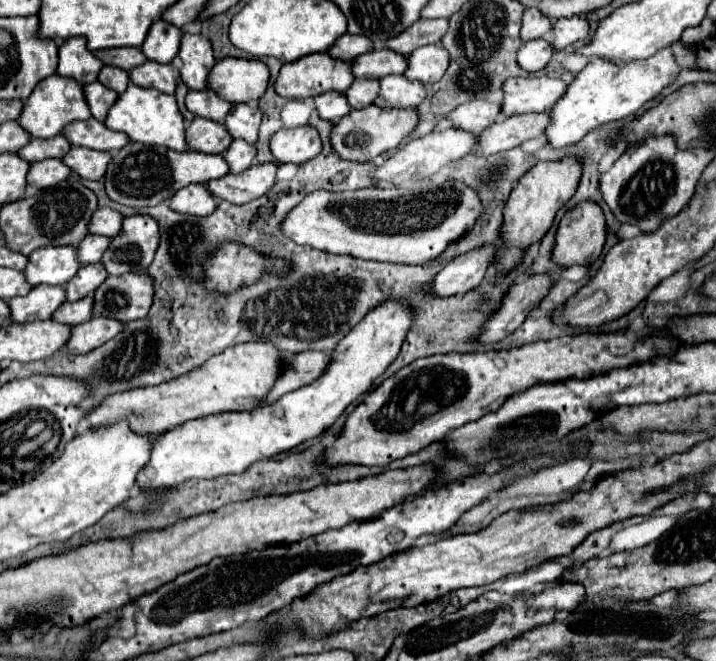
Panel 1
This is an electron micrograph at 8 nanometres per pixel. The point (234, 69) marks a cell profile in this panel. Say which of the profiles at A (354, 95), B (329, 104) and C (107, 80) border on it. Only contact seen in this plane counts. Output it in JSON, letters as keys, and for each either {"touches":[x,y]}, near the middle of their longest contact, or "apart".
{"A":"apart","B":"apart","C":"apart"}

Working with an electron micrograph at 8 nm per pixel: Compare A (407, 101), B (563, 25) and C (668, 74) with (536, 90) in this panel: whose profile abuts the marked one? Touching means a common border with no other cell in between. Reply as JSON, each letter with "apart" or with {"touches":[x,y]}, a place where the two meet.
{"A":"apart","B":"apart","C":{"touches":[559,99]}}

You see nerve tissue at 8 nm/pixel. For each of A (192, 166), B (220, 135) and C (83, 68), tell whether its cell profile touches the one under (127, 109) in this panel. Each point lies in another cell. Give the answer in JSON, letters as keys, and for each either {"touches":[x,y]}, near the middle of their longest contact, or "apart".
{"A":{"touches":[158,146]},"B":{"touches":[186,139]},"C":"apart"}

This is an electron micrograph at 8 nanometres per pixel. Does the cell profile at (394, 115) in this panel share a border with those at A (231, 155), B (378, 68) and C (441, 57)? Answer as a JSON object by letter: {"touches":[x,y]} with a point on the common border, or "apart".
{"A":"apart","B":"apart","C":"apart"}

